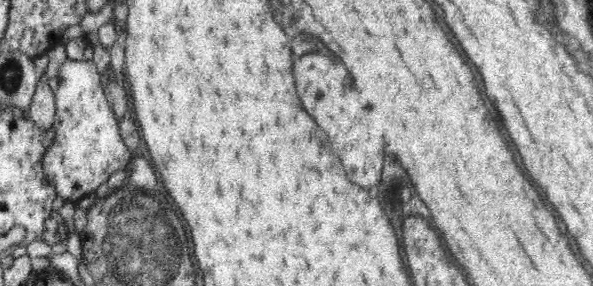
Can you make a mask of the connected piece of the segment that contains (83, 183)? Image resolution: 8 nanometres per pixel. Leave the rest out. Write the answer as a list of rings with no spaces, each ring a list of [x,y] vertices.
[[[67,58],[59,69],[58,88],[54,92],[56,142],[46,152],[44,171],[64,202],[78,203],[107,182],[110,174],[126,170],[134,158],[123,141],[119,120],[100,84],[100,73],[93,61]]]

